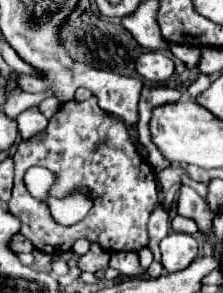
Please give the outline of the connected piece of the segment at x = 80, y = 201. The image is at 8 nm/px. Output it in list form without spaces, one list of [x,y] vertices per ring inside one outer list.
[[[80,190],[74,196],[54,200],[54,218],[70,218],[70,222],[80,222],[92,208],[92,200],[86,196],[88,194]]]

